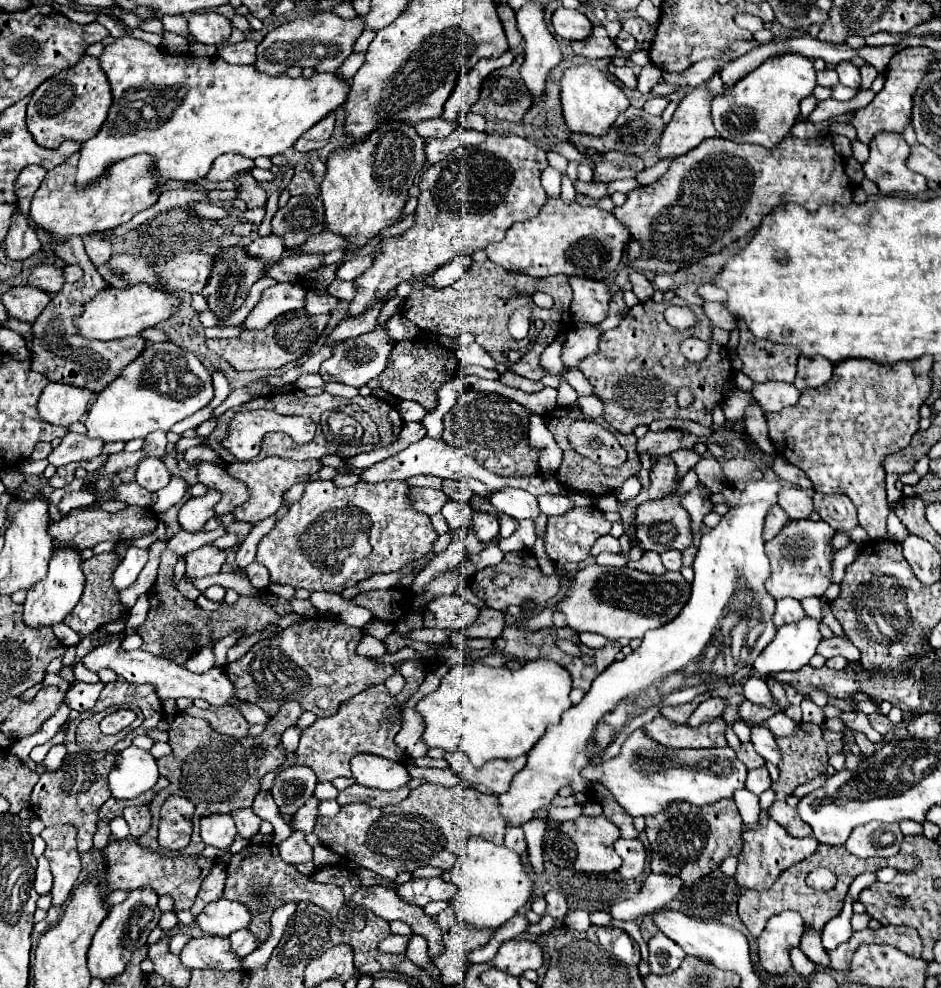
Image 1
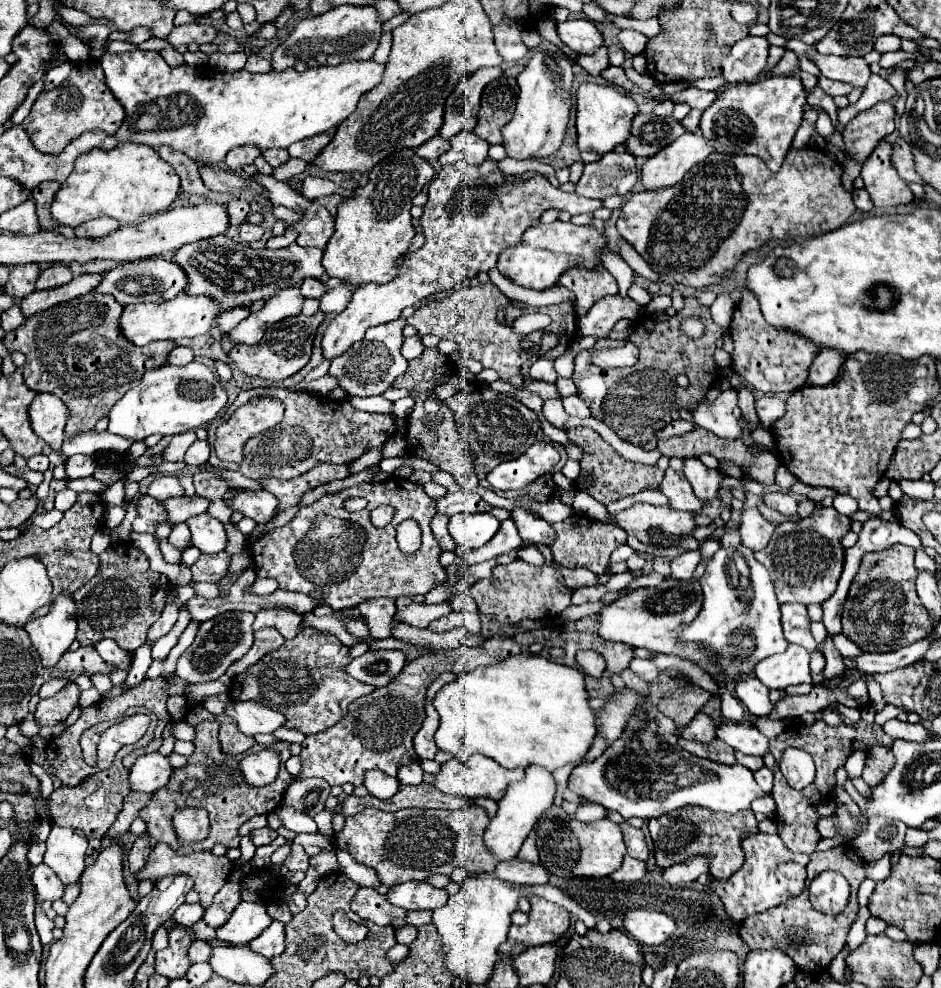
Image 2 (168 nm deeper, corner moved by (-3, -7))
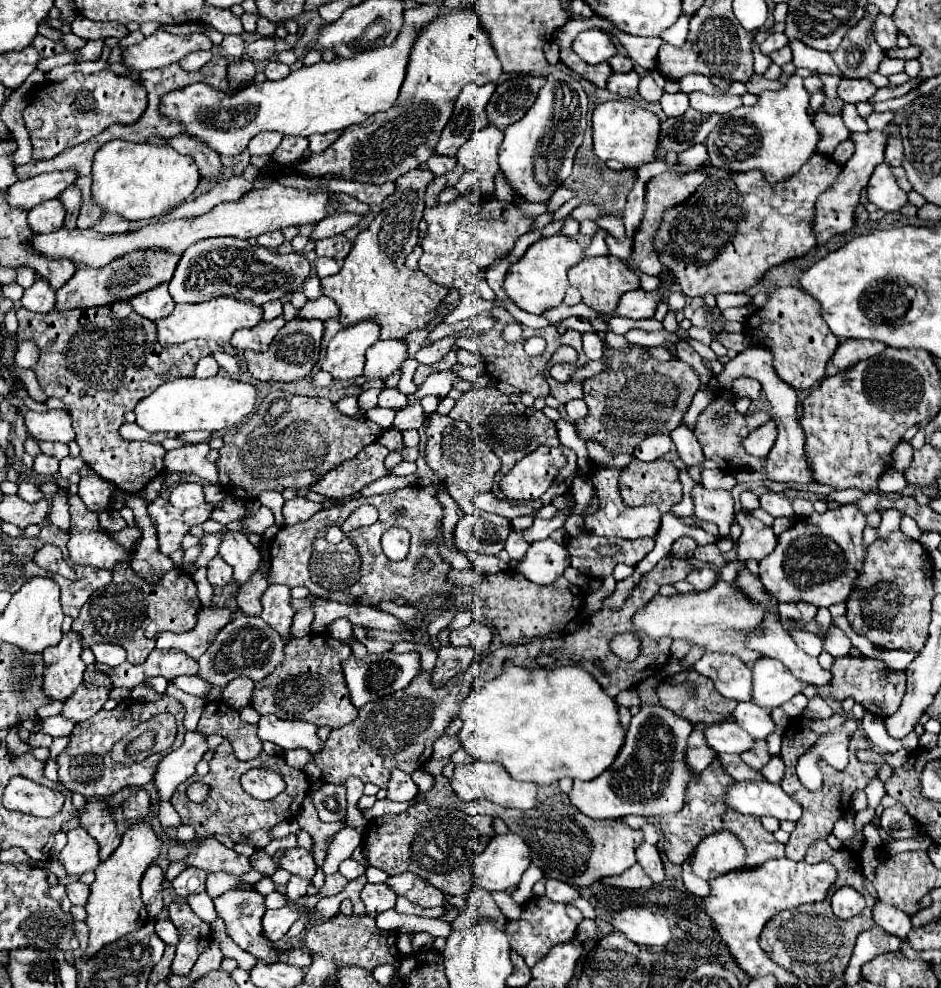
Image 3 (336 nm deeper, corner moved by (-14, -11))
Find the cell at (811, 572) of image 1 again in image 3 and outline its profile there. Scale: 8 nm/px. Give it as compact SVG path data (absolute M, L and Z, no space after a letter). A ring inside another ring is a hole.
M856 504L840 506L824 514L812 512L804 520L796 520L792 528L778 536L776 550L760 560L760 578L764 588L778 602L806 600L816 606L832 606L846 602L866 558L862 530L866 516Z

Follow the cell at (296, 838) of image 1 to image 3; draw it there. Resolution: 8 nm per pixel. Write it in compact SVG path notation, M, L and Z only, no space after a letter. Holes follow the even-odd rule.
M304 848L284 850L278 866L284 868L284 870L288 870L290 874L296 874L300 878L306 878L306 880L310 880L316 874L316 864L314 864L312 852L304 850Z

